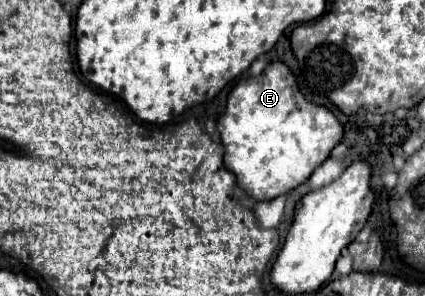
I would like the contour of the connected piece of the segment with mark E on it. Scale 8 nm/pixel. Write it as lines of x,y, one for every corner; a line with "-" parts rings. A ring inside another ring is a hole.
272,62
262,74
244,78
230,90
226,112
218,122
218,132
224,144
226,168
236,174
238,184
256,200
272,200
300,186
330,156
332,148
344,136
342,124
326,106
306,100
294,72
284,62

